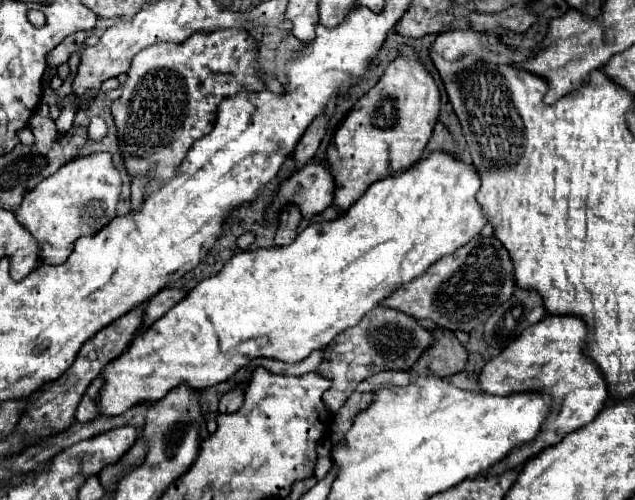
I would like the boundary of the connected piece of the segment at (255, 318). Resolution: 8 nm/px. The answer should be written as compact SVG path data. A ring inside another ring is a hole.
M437 149L425 153L425 157L419 157L401 173L375 181L345 215L341 213L333 221L311 223L293 243L233 255L217 275L193 287L187 297L173 305L151 329L143 331L139 339L133 339L129 349L103 369L105 385L101 389L99 413L121 415L135 403L161 399L179 383L191 383L191 387L199 389L217 385L255 357L297 363L311 351L327 347L395 289L421 277L441 257L453 255L453 251L481 233L487 217L475 199L479 187L481 175L473 165L445 149Z

